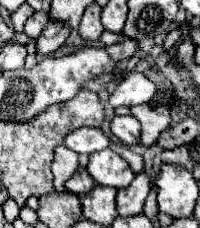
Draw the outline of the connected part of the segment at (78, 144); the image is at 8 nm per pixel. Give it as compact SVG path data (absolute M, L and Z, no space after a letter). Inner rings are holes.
M79 128L79 130L71 132L71 134L67 134L63 144L73 152L93 154L97 150L107 148L111 144L111 140L99 128Z

